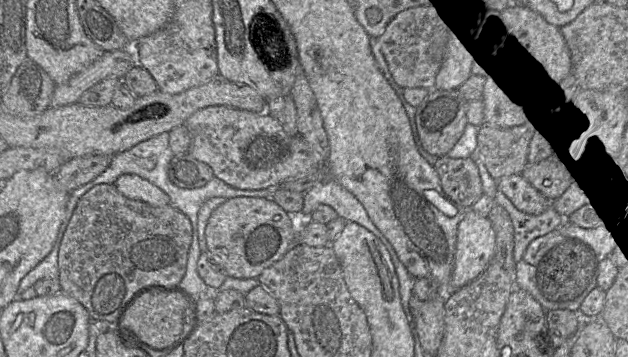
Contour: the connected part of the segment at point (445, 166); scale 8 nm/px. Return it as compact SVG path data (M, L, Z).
M438 157L434 164L444 194L456 204L471 208L483 195L475 162L470 158Z

